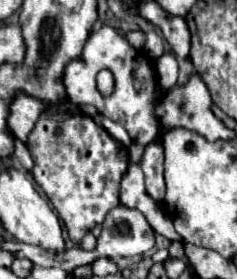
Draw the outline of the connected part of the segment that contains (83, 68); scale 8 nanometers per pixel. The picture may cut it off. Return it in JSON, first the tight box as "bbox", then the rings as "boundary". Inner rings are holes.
{"bbox":[63,25,159,145],"boundary":[[[103,25],[97,31],[91,31],[89,39],[85,41],[81,59],[67,63],[63,71],[63,85],[67,91],[67,99],[71,103],[97,107],[103,117],[109,117],[121,123],[135,143],[147,145],[155,141],[159,135],[159,123],[153,115],[155,97],[157,97],[157,77],[155,77],[153,63],[147,57],[143,57],[135,47],[133,49],[131,47],[133,45],[129,45],[129,41],[109,25]],[[101,69],[109,69],[115,77],[115,87],[111,95],[101,95],[97,91],[95,79]]]}

